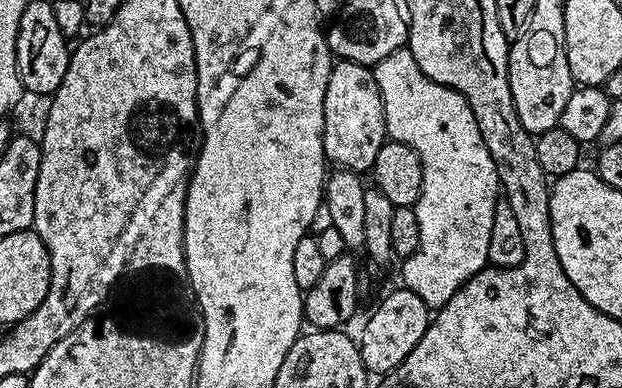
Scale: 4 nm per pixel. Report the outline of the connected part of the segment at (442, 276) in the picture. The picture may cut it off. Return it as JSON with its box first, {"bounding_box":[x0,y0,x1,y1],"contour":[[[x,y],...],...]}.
{"bounding_box":[374,46,501,310],"contour":[[[404,46],[389,58],[374,65],[375,81],[381,90],[387,135],[394,143],[409,146],[417,154],[423,171],[421,194],[414,204],[417,226],[421,226],[421,242],[413,255],[403,264],[402,287],[413,290],[421,302],[432,310],[438,310],[469,282],[481,269],[489,264],[489,238],[492,237],[494,208],[501,201],[497,166],[481,138],[477,118],[469,102],[457,90],[430,80],[411,57],[411,49]]]}

